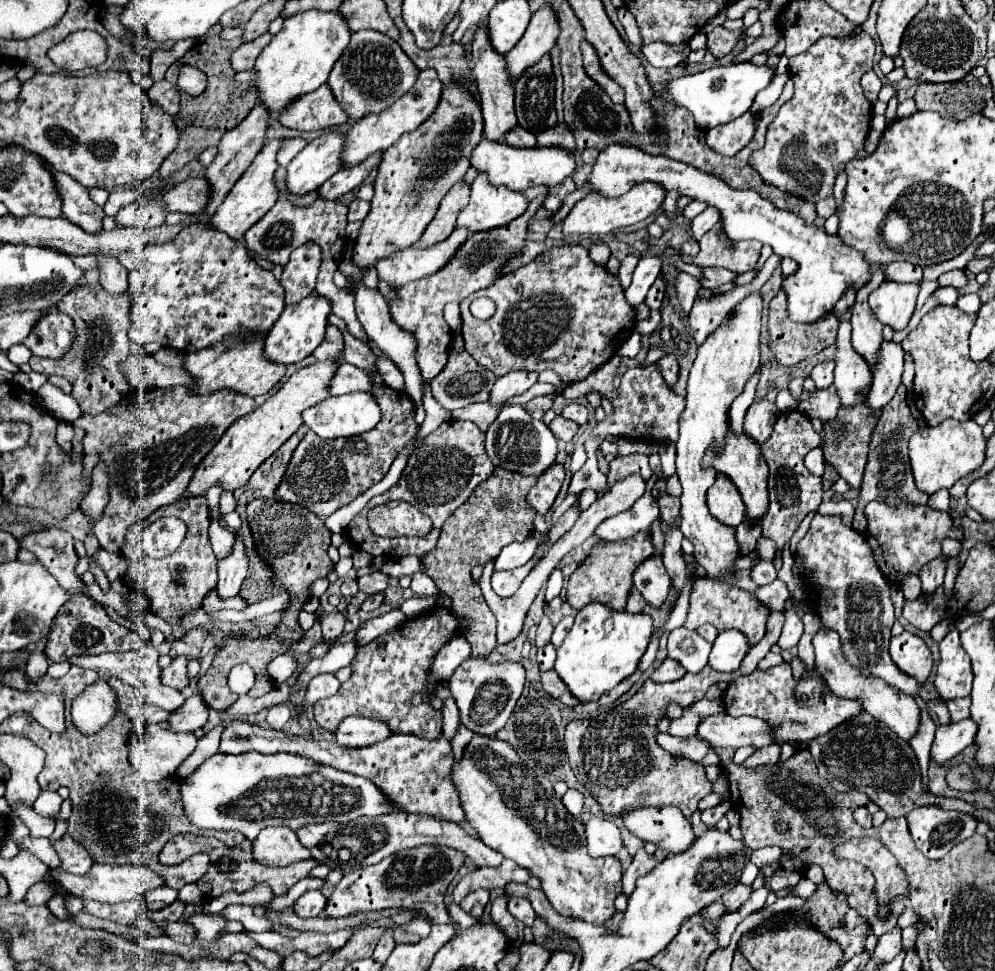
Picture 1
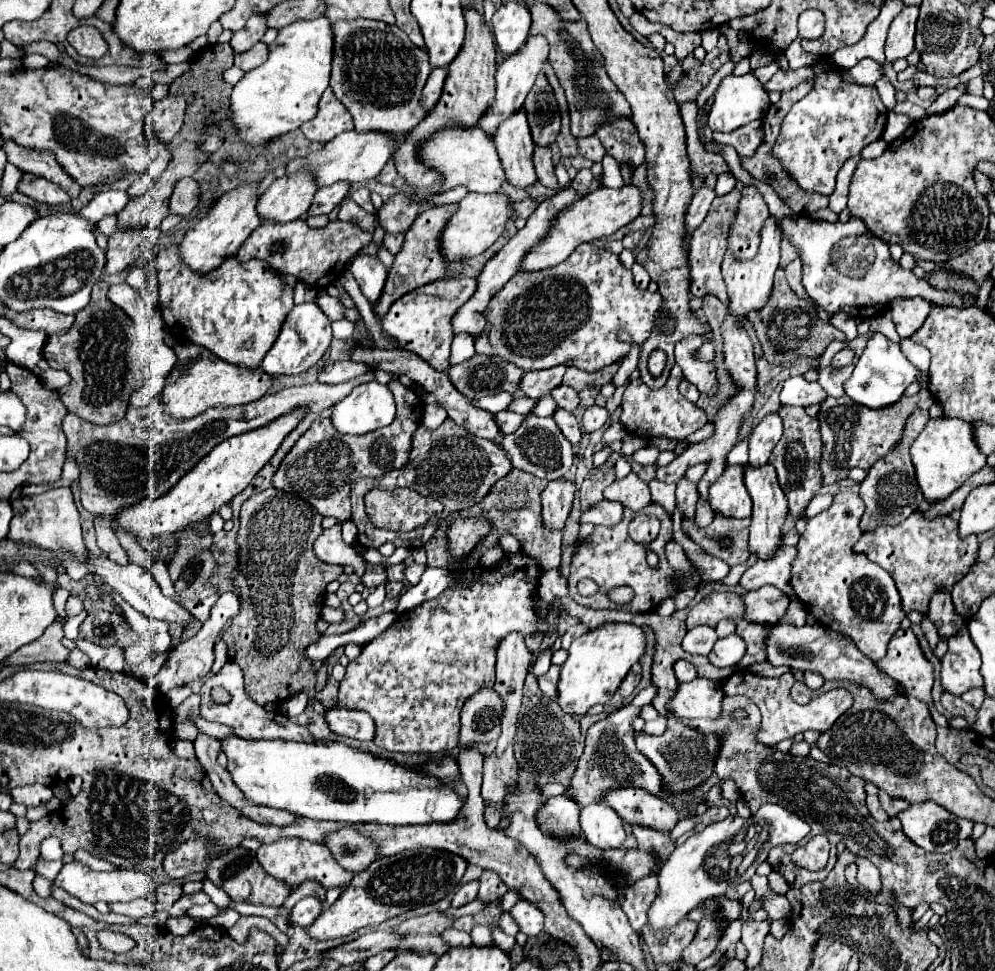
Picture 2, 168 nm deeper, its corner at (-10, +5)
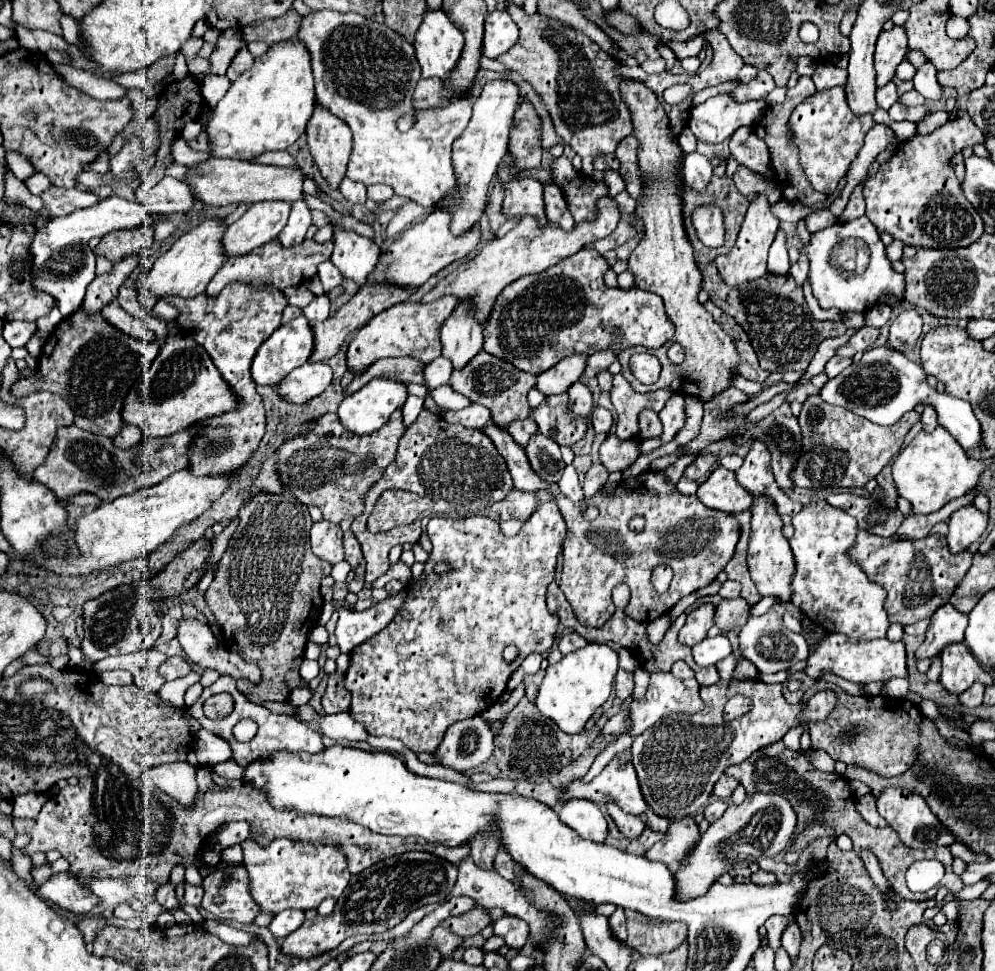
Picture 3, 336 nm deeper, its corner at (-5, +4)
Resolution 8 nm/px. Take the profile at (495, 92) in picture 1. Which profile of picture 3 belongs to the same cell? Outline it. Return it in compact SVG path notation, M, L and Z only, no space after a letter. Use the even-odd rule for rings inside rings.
M511 159L501 161L497 175L505 185L505 201L501 213L507 219L531 215L543 227L547 223L545 209L543 209L543 185L529 177L519 179L517 175L511 175Z

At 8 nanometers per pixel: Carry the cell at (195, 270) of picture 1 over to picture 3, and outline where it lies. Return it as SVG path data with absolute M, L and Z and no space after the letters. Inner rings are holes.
M231 283L215 299L207 299L203 293L195 299L171 297L165 301L173 303L181 311L177 323L183 327L183 333L197 339L197 343L209 353L215 367L237 397L237 407L233 411L211 419L201 419L195 427L189 429L193 439L189 447L187 469L201 477L239 473L247 467L251 455L257 451L265 435L265 409L261 397L255 391L255 383L251 383L251 359L255 357L259 345L279 327L287 299L273 287L251 289L243 287L243 283ZM211 427L219 427L223 431L209 433Z

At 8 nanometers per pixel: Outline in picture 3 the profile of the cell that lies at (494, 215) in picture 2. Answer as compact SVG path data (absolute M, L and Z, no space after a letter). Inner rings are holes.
M435 209L431 215L427 215L423 221L415 223L407 231L403 231L385 251L379 255L379 263L375 271L367 277L367 283L387 283L397 287L421 287L431 275L439 273L449 263L469 257L473 249L479 243L479 227L473 227L469 235L463 235L455 239L449 231L451 223L451 211L447 209Z

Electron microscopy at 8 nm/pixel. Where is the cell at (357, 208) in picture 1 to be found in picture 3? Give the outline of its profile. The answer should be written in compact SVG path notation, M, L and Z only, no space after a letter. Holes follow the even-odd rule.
M345 177L345 179L341 181L339 191L341 191L341 195L343 195L347 201L351 201L351 203L359 203L359 205L363 205L365 199L367 199L367 187L365 187L363 183L351 181L349 177Z

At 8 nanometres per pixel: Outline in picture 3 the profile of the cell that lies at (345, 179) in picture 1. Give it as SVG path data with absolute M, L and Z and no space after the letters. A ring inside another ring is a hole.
M299 199L293 203L291 207L291 217L285 225L285 229L279 233L277 241L281 247L293 247L293 245L299 245L307 233L311 225L311 211L307 209L307 205Z

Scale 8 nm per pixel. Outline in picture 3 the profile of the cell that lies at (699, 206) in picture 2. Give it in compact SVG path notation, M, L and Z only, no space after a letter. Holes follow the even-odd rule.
M687 153L685 155L685 167L683 167L683 175L685 175L685 183L689 187L693 187L695 191L701 191L707 187L711 175L713 175L713 167L711 161L701 155L701 153Z

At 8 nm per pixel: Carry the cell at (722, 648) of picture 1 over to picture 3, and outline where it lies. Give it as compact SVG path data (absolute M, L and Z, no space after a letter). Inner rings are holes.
M725 635L719 637L705 637L697 645L693 645L693 659L701 667L717 665L721 659L725 659L731 653L731 643Z

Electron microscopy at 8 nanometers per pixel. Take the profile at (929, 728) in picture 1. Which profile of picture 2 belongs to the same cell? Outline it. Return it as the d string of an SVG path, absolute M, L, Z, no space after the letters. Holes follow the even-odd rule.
M898 630L890 644L888 654L884 660L876 662L880 668L886 670L892 678L896 678L908 696L918 698L926 706L932 704L932 682L934 682L934 668L924 656L916 634L908 630Z

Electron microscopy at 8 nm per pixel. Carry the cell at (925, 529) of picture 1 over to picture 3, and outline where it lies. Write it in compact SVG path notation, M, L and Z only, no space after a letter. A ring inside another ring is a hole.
M859 531L857 543L851 549L851 557L863 567L873 583L881 585L887 591L885 611L889 615L889 623L899 625L911 625L927 619L937 611L937 607L945 605L969 571L973 559L969 551L963 551L959 555L949 553L947 541L941 535L929 535L921 541L899 543L895 539L879 539L879 535L867 535L867 531ZM909 585L911 601L905 599L905 589Z

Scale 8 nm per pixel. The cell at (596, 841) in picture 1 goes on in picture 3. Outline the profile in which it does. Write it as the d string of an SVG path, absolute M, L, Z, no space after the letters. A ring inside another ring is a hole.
M569 799L559 811L559 819L583 839L603 843L607 837L607 821L599 807L589 799Z

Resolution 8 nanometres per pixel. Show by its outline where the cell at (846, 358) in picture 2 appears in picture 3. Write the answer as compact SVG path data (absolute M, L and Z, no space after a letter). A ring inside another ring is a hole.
M865 325L865 327L861 327L861 329L849 339L847 345L843 345L843 347L839 349L837 355L841 355L841 357L853 357L857 351L869 349L869 347L877 341L877 337L879 337L879 329Z

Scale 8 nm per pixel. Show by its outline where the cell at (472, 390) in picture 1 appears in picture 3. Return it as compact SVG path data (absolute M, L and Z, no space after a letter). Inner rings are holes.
M479 351L469 363L467 367L463 367L463 371L453 371L451 375L451 387L465 395L471 403L479 403L485 405L491 411L491 421L497 427L509 427L513 421L519 419L527 419L531 413L529 401L527 401L527 393L531 387L537 385L537 377L531 373L523 373L517 367L513 367L511 363L489 355L487 351Z

